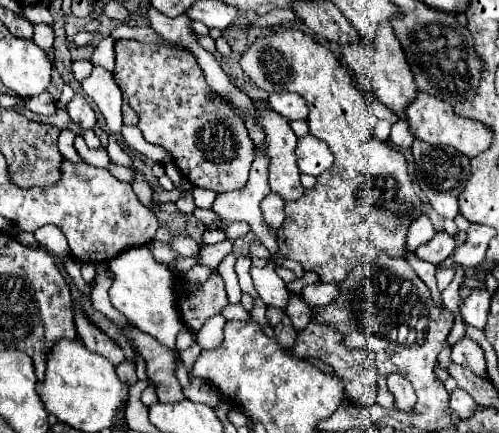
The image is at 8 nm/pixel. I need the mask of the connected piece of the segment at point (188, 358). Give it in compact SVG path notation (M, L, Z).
M194 342L190 348L186 348L186 350L182 350L182 352L180 352L180 358L182 358L182 362L186 364L188 372L190 372L190 368L192 368L192 364L196 362L198 354L200 354L200 346L198 346L196 342Z

